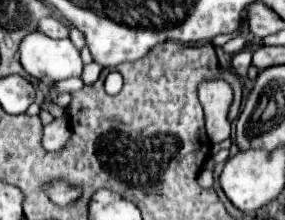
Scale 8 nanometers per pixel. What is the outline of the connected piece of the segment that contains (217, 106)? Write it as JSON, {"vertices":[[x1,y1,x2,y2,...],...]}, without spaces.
{"vertices":[[202,80,198,88,198,100,204,108,206,132,212,142,222,142,230,138,230,122,228,108,232,104,232,88,226,80]]}

